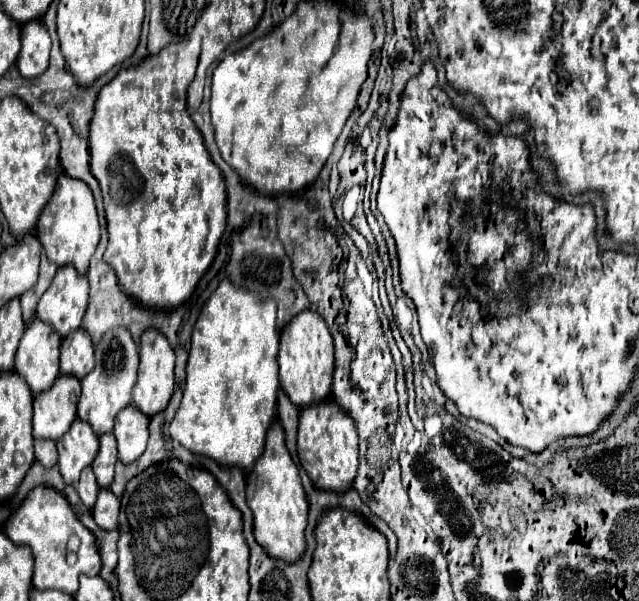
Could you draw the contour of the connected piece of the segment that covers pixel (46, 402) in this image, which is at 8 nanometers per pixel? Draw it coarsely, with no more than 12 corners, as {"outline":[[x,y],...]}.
{"outline":[[59,376],[35,394],[33,436],[59,440],[77,418],[81,384]]}

